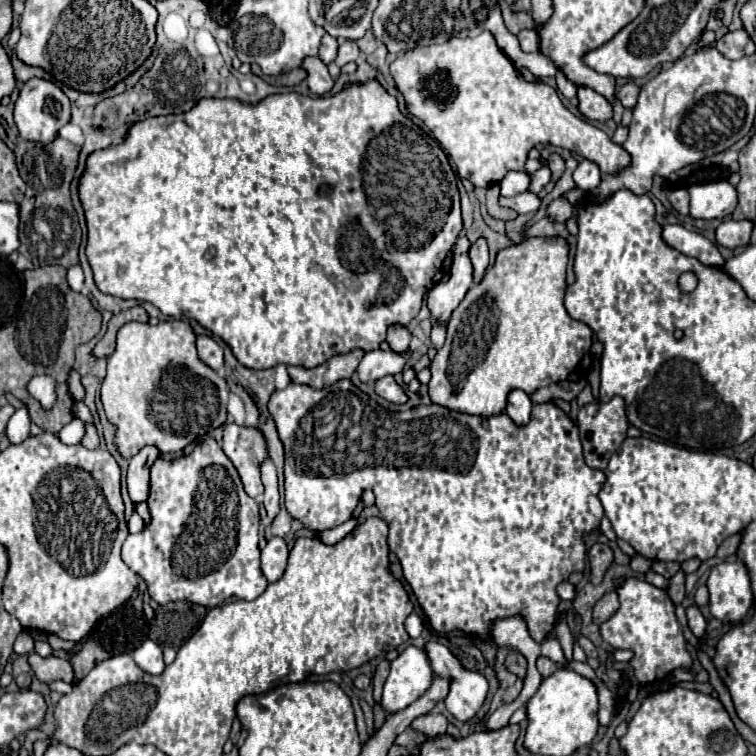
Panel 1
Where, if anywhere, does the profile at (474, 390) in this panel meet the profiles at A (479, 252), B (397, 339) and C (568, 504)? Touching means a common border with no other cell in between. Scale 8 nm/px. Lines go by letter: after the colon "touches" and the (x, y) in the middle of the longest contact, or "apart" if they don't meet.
A: touches (483, 274)
B: apart
C: touches (465, 412)

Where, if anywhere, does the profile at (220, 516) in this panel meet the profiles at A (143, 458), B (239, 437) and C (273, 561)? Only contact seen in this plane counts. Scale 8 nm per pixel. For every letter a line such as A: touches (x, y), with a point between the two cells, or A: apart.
A: touches (149, 477)
B: touches (237, 472)
C: touches (261, 569)

